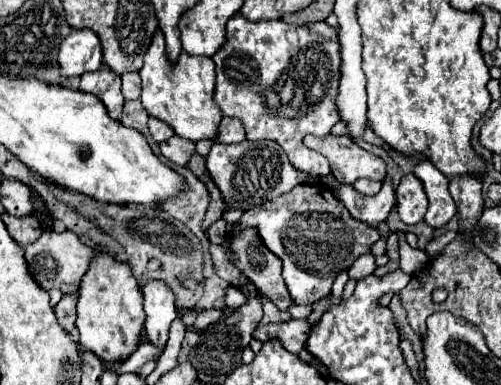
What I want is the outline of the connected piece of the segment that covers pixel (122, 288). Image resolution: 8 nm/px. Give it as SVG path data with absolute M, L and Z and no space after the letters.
M96 247L94 253L96 255L92 255L90 267L84 273L78 289L76 329L84 349L96 353L108 363L124 361L136 351L144 325L140 287L128 263L116 261L108 251L102 251L100 247Z

